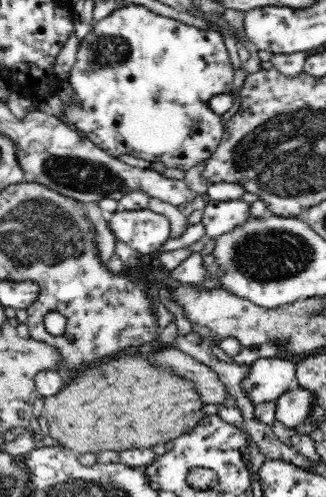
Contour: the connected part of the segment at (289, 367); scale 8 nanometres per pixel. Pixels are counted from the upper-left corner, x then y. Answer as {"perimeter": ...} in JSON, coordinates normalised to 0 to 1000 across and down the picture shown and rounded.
{"perimeter":[[[791,720],[767,728],[739,785],[773,815],[844,807],[862,793],[917,783],[902,724]]]}

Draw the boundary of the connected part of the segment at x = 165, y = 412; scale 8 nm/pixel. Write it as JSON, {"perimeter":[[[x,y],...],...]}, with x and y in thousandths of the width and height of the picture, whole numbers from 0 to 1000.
{"perimeter":[[[368,716],[368,724],[344,724],[307,740],[282,736],[282,744],[264,744],[261,738],[255,746],[196,785],[135,799],[126,827],[144,845],[147,877],[239,918],[267,911],[298,915],[313,907],[368,913],[387,905],[466,903],[546,883],[571,865],[592,863],[626,837],[623,809],[592,771],[454,728],[442,716]]]}

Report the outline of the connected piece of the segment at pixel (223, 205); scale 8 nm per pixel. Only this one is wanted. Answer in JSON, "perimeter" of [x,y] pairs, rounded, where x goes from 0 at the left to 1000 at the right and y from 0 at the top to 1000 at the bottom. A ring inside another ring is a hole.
{"perimeter":[[[736,402],[644,404],[623,421],[632,475],[672,477],[727,455],[745,453],[767,437],[767,408]]]}

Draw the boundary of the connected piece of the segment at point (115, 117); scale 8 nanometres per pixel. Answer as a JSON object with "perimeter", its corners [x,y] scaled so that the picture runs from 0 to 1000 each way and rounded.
{"perimeter":[[[399,8],[353,20],[325,36],[288,44],[282,60],[245,80],[230,125],[218,137],[215,151],[202,157],[221,179],[221,191],[215,193],[221,195],[221,205],[209,213],[193,207],[196,223],[187,223],[187,231],[172,235],[199,252],[227,254],[233,266],[255,270],[301,300],[325,304],[331,312],[356,320],[365,320],[374,312],[411,312],[411,316],[454,326],[497,326],[518,338],[552,338],[552,342],[571,344],[589,334],[601,334],[607,326],[620,326],[620,322],[635,324],[678,288],[690,262],[681,252],[681,235],[647,221],[641,207],[650,193],[663,193],[663,189],[706,189],[712,185],[718,141],[699,101],[687,91],[687,76],[669,62],[647,58],[613,60],[534,36],[491,32],[442,12]]]}

